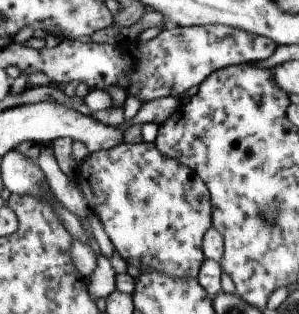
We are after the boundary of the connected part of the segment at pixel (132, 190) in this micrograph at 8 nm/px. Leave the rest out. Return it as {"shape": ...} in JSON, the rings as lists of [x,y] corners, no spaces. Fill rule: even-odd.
{"shape":[[[118,143],[88,156],[77,172],[76,183],[88,198],[93,213],[102,223],[114,252],[138,271],[156,271],[172,279],[194,279],[202,265],[201,239],[211,226],[209,193],[189,167],[176,163],[157,150],[153,143]]]}

